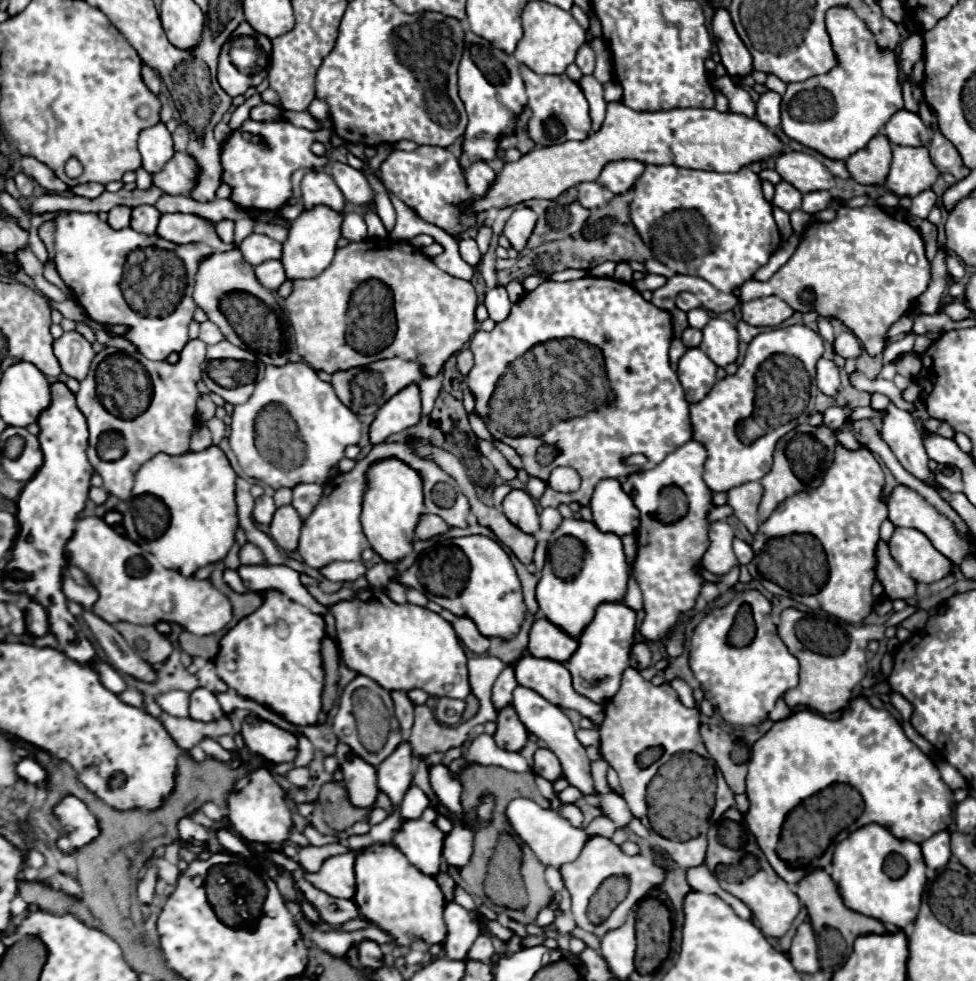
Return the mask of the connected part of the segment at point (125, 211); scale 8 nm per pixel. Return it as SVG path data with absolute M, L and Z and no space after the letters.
M116 206L108 212L108 224L114 230L122 230L126 226L130 226L130 208L128 206Z

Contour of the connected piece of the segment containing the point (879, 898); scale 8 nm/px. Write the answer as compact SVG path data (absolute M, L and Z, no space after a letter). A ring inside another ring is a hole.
M872 824L852 832L836 846L830 876L850 910L902 930L918 916L920 898L926 884L926 864L918 844L898 840L886 828ZM896 854L902 854L902 866L896 866Z

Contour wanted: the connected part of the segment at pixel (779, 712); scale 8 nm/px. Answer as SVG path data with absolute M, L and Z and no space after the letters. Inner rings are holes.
M780 698L780 700L776 702L776 706L774 706L774 710L768 714L768 718L776 722L776 720L784 720L784 718L788 718L790 714L792 714L792 712L790 712L790 708L788 708L788 706L784 704L784 700Z

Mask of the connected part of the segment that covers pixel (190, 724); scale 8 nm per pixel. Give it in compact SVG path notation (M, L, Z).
M162 712L158 720L168 730L168 734L178 744L178 748L184 750L184 752L198 746L204 738L216 740L224 734L232 734L232 724L230 724L228 716L224 716L222 720L214 720L214 722L204 724L204 722L198 722L198 720L192 720L192 718L176 718L176 716Z

